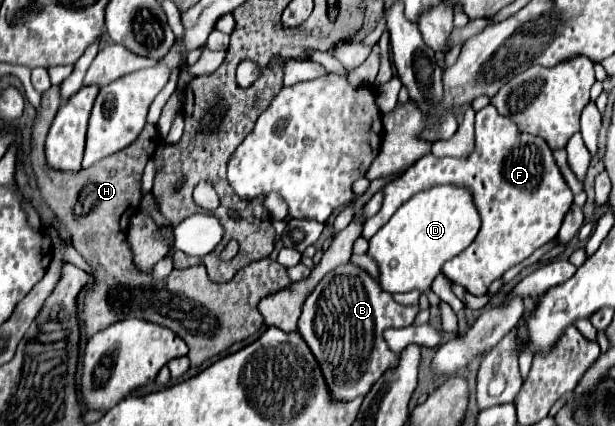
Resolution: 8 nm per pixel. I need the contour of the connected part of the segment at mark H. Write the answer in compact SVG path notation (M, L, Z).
M51 86L41 100L41 116L37 116L31 140L31 164L37 176L37 184L43 200L57 216L61 224L71 228L73 248L89 262L95 272L95 284L87 290L83 318L87 336L107 328L109 324L125 318L145 318L161 326L171 328L189 346L191 366L199 366L205 360L225 352L235 342L247 340L263 326L263 316L257 310L261 298L275 294L291 286L287 268L277 260L263 258L239 270L227 284L215 284L207 278L205 268L193 266L193 272L171 272L165 280L155 280L153 274L137 270L133 264L133 252L127 242L129 220L139 208L141 176L147 160L161 144L161 134L155 126L145 124L139 138L113 156L99 160L87 170L59 172L45 160L45 138L53 116L61 106L59 86Z

